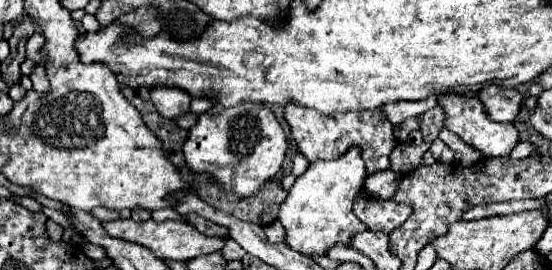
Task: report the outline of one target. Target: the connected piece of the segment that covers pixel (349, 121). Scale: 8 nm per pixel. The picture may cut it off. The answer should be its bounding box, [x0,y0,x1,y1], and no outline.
[285,102,397,174]

